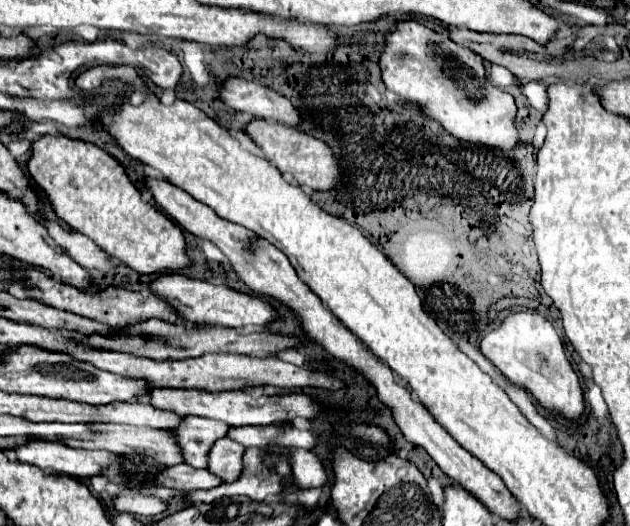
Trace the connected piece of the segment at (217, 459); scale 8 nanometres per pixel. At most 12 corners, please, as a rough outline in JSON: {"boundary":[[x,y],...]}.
{"boundary":[[220,438],[208,452],[208,472],[234,482],[244,446]]}

